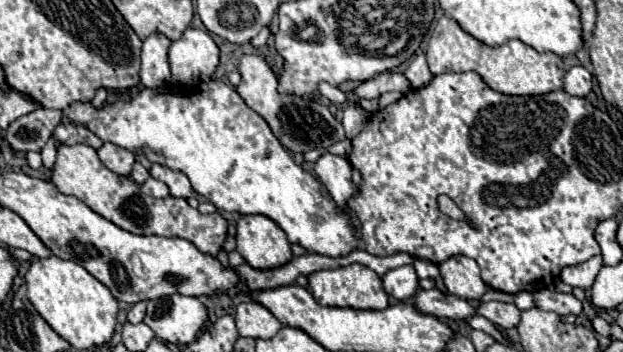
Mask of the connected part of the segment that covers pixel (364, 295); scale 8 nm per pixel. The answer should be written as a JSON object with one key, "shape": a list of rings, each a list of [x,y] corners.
{"shape":[[[350,264],[336,270],[320,270],[308,276],[308,286],[314,300],[320,306],[356,308],[356,310],[384,310],[388,308],[388,294],[382,286],[380,276],[362,264]]]}

